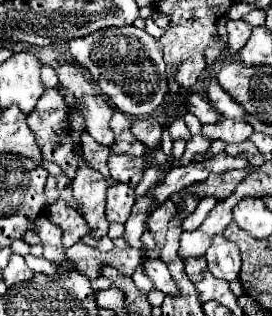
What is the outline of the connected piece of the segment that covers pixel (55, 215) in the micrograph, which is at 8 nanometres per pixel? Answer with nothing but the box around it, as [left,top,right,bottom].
[49,201,91,247]

